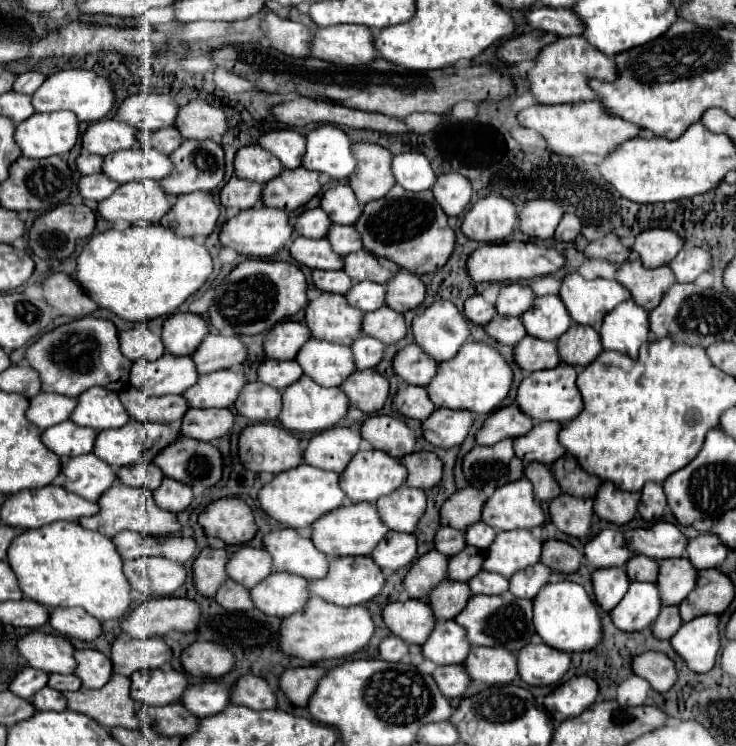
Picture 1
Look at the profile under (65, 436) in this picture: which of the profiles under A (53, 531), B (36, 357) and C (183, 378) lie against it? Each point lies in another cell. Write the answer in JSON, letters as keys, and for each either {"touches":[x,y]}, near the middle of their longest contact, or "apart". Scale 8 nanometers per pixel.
{"A":"apart","B":"apart","C":"apart"}

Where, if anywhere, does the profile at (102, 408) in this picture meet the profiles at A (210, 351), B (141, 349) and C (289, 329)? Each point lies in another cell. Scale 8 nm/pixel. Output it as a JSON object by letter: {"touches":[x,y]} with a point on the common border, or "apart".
{"A":"apart","B":"apart","C":"apart"}

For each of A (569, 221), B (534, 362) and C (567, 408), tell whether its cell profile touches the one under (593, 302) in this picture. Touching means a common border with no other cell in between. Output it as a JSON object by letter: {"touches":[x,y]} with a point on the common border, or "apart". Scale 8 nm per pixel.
{"A":"apart","B":"apart","C":"apart"}

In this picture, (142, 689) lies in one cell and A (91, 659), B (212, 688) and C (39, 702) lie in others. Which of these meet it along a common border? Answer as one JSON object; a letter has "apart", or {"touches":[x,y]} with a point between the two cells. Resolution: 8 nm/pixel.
{"A":"apart","B":{"touches":[182,694]},"C":"apart"}

